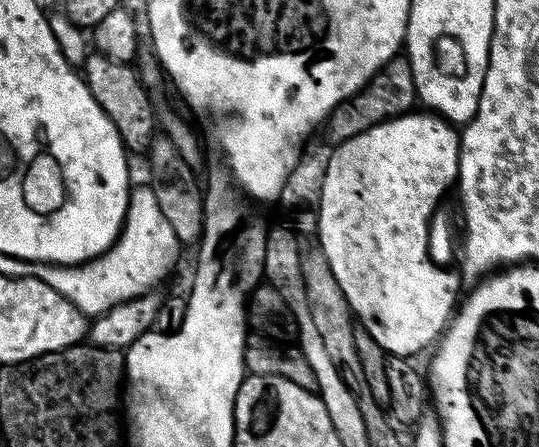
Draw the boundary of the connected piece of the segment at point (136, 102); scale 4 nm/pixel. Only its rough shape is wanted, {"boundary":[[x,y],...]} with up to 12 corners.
{"boundary":[[89,54],[94,101],[129,152],[153,138],[150,91],[137,68]]}

